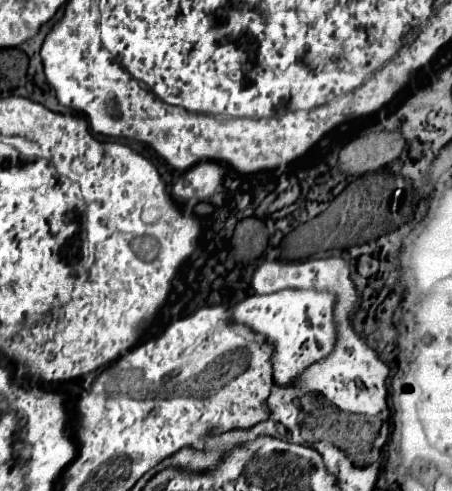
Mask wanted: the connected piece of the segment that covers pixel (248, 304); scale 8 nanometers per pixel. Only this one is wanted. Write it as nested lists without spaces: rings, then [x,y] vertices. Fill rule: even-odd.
[[[279,290],[267,296],[255,294],[233,306],[233,320],[267,338],[267,342],[273,346],[271,364],[275,380],[283,386],[291,384],[305,366],[329,354],[335,344],[333,298],[329,292]]]

